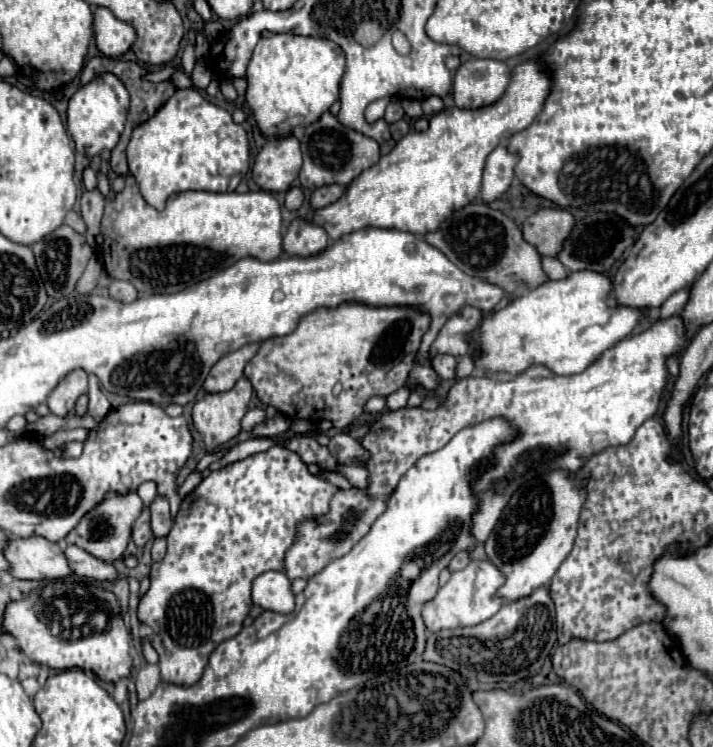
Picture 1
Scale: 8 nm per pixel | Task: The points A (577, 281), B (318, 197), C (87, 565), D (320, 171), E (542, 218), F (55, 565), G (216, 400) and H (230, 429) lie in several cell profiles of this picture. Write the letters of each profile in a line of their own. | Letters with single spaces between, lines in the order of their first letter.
A
B
C
D
E
F
G H

